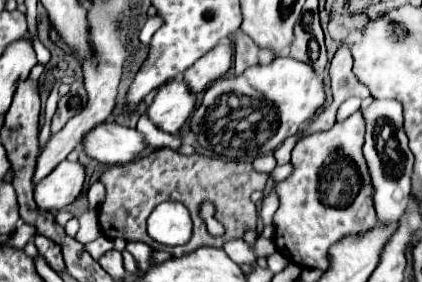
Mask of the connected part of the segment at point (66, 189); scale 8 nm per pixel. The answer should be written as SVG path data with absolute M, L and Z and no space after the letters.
M62 161L34 189L36 205L44 211L68 207L80 193L86 181L86 167L78 161Z

